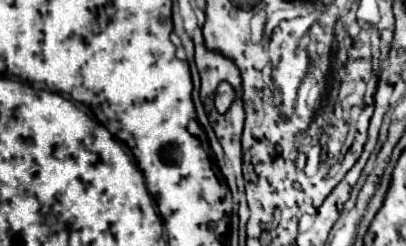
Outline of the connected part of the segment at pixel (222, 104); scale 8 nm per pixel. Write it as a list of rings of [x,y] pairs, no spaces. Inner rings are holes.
[[[220,83],[214,96],[214,107],[217,112],[226,113],[233,101],[235,101],[235,89],[231,89],[229,83]],[[226,85],[229,92],[226,92]]]

